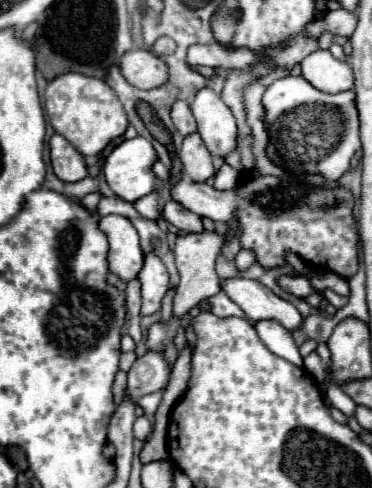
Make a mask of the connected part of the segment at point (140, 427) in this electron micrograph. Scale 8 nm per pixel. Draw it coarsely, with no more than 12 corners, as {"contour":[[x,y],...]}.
{"contour":[[139,417],[133,425],[135,439],[147,439],[151,423]]}

